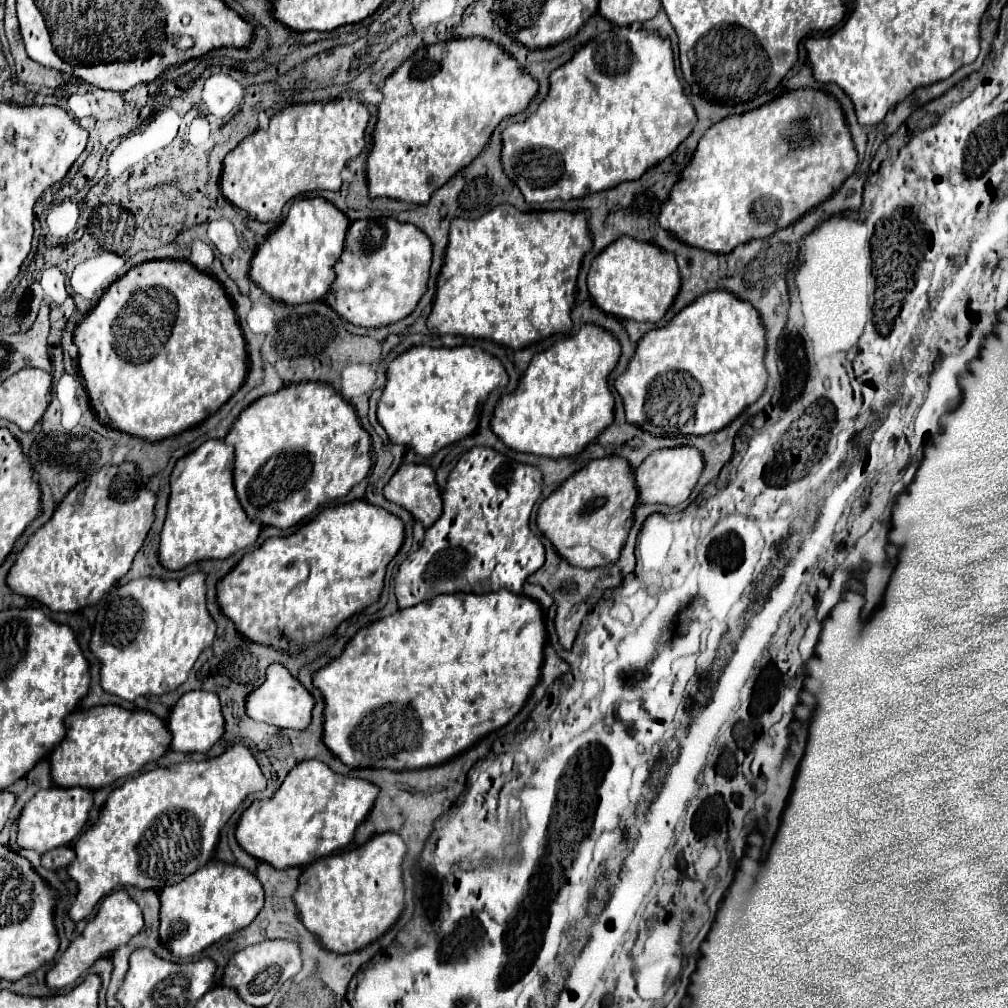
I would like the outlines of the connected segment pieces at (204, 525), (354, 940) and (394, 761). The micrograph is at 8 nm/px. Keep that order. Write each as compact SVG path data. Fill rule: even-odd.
M206 441L194 453L182 457L170 477L170 501L168 501L168 515L164 529L160 533L160 563L166 569L178 571L190 563L204 561L204 559L228 559L240 549L254 545L258 539L262 525L256 519L250 519L242 505L238 503L236 489L234 489L234 447L226 441Z
M380 833L362 847L322 857L304 867L296 907L306 929L316 933L322 945L334 953L352 953L380 939L404 911L404 857L406 843L402 837Z
M498 591L498 593L452 593L452 595L440 595L432 601L424 601L420 605L414 605L412 609L400 609L394 615L388 615L364 629L360 629L354 639L346 645L344 653L334 659L330 665L320 669L316 673L314 685L322 691L326 701L324 711L324 743L336 757L346 763L348 767L370 767L370 769L420 769L420 767L432 767L448 761L456 751L456 741L460 733L466 731L480 731L474 733L476 737L482 737L490 731L496 731L512 721L512 717L524 707L526 699L530 697L532 689L540 681L540 671L544 663L544 643L546 643L546 625L542 617L540 605L524 595Z

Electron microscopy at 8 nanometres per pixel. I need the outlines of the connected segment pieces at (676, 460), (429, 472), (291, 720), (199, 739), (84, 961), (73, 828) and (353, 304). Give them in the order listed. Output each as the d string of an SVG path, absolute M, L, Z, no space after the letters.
M682 445L654 451L636 469L636 487L640 493L640 503L664 503L664 505L684 503L694 491L702 475L702 469L704 469L704 455L696 447Z
M402 465L386 483L384 497L408 509L424 527L430 527L442 513L440 489L434 479L434 469L428 465Z
M270 665L266 671L266 681L248 695L246 701L246 709L248 715L256 721L262 723L270 723L282 729L296 729L302 731L310 725L312 721L312 709L314 709L314 697L308 689L304 689L304 685L290 675L290 671L282 665Z
M208 691L184 693L180 697L180 701L172 707L170 719L168 719L168 729L172 731L172 749L180 751L180 753L210 751L212 745L216 741L220 741L220 737L224 735L224 727L226 727L226 721L222 715L220 701L218 701L216 693L208 693Z
M120 889L120 891L114 891L110 893L96 917L92 921L88 921L86 929L70 943L70 947L66 949L66 953L58 959L58 963L48 971L46 975L46 981L48 981L48 987L52 989L62 989L66 985L72 985L82 973L88 971L88 967L100 959L100 957L108 957L112 951L116 951L120 945L126 945L134 935L140 933L140 929L144 927L144 917L142 917L142 909L138 907L138 903L128 895L126 889Z
M82 787L72 789L42 789L38 791L22 809L22 815L18 819L18 845L22 849L32 849L36 853L46 853L54 847L70 845L86 827L88 813L94 807L94 799L90 791Z
M370 217L352 221L344 241L344 251L336 263L336 281L332 289L326 293L324 301L328 301L336 309L336 313L340 313L340 317L344 317L354 325L360 327L392 325L408 317L420 303L422 295L428 289L430 265L432 265L432 241L424 231L420 231L412 223L400 223L390 217L376 217L376 219Z

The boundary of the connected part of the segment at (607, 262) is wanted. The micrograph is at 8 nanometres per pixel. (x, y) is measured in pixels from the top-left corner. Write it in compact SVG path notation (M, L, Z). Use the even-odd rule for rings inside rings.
M618 237L608 249L604 249L590 267L588 291L594 303L608 315L618 319L650 321L656 323L664 317L666 309L674 303L680 291L680 273L676 257L668 255L664 249L636 241L632 237Z

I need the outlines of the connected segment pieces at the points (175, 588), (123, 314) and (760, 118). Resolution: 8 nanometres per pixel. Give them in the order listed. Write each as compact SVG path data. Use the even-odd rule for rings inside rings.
M192 573L188 577L172 579L172 581L144 577L144 579L134 579L126 585L118 585L102 599L90 641L92 653L102 663L100 669L102 689L126 701L134 701L140 695L170 693L188 679L188 673L198 661L200 653L212 645L214 633L216 633L216 623L206 609L204 573Z
M146 261L114 281L74 331L78 369L100 423L128 435L160 441L214 415L246 381L248 351L236 311L218 281L188 261Z
M798 89L798 91L790 91L784 93L782 97L754 109L742 115L732 115L726 117L724 121L718 121L716 125L712 125L712 129L708 129L708 133L700 139L700 145L696 147L696 153L688 165L688 169L684 169L684 173L680 175L680 181L676 183L676 189L672 189L672 197L668 203L662 205L662 213L660 213L660 227L672 231L672 235L676 235L680 241L684 241L690 247L698 247L704 251L716 251L716 253L730 253L734 247L752 241L752 239L766 239L770 237L774 231L784 229L788 225L792 225L794 221L798 221L800 217L804 217L808 211L812 211L814 207L818 207L824 199L832 197L840 185L848 179L848 175L854 173L858 163L858 155L854 149L854 141L848 133L848 125L844 121L844 113L838 105L838 101L818 89Z

